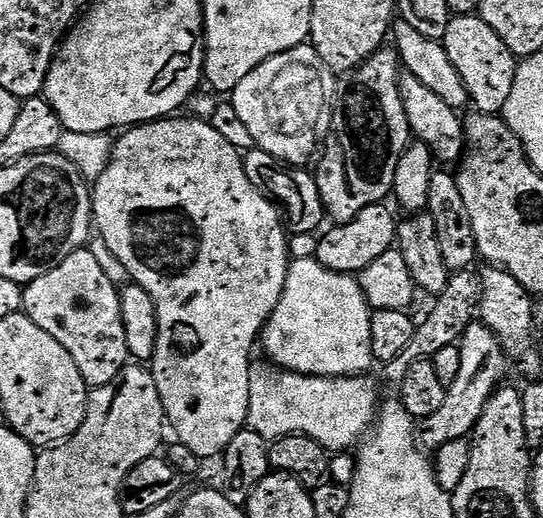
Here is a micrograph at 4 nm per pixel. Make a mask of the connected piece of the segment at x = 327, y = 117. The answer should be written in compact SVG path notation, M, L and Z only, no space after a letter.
M311 44L296 46L287 52L283 52L279 56L271 56L271 60L267 60L263 64L259 64L259 68L255 68L247 76L243 76L243 80L231 92L231 101L235 112L239 112L239 120L243 120L243 124L247 124L247 132L251 132L253 137L254 147L263 152L267 152L271 157L277 159L282 164L288 164L293 168L301 168L306 164L305 161L312 156L313 153L318 153L319 147L329 137L333 129L333 100L337 92L338 79L333 71L327 68L327 64L323 64L323 60L319 56L319 52L315 52L315 48Z

